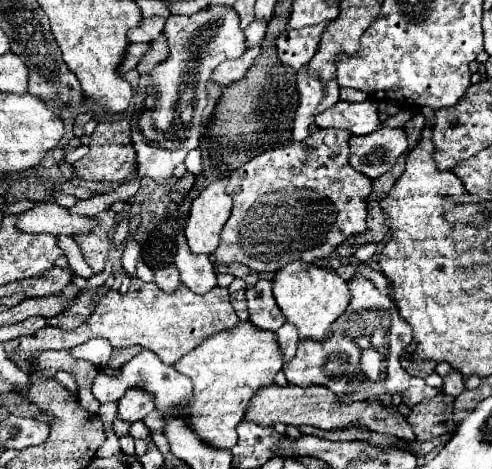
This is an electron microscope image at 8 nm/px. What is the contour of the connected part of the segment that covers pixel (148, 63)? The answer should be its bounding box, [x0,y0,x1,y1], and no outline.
[136,34,168,74]

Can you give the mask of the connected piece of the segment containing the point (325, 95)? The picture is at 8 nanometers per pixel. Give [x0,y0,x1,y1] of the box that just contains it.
[292,66,338,142]

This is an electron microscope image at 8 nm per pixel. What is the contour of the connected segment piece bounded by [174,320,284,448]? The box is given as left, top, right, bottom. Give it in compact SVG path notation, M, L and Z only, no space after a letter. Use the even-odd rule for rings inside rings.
M240 322L232 330L218 332L204 340L196 350L182 356L174 368L194 382L194 398L188 418L196 434L216 448L232 448L238 442L236 426L246 414L246 406L256 390L274 384L274 376L284 366L284 356L276 332L266 332L254 324Z

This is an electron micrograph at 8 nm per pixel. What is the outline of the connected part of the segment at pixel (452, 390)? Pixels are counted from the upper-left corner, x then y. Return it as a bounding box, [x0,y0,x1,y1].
[442,370,464,398]

